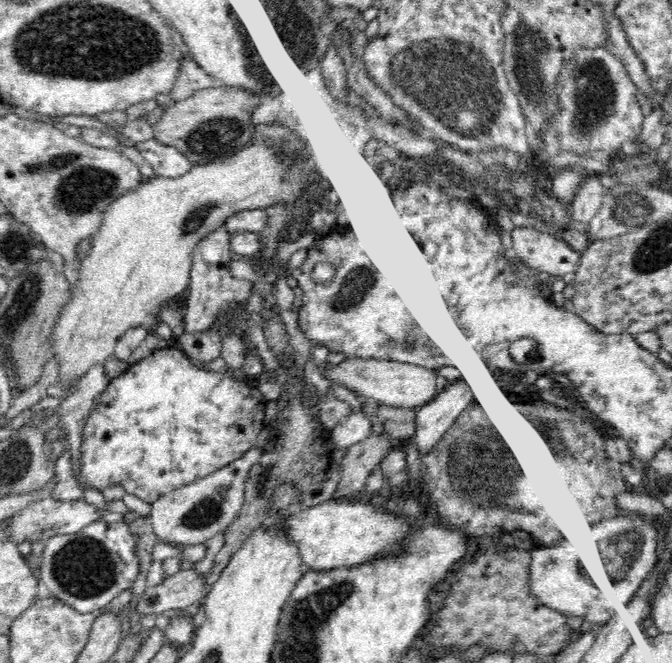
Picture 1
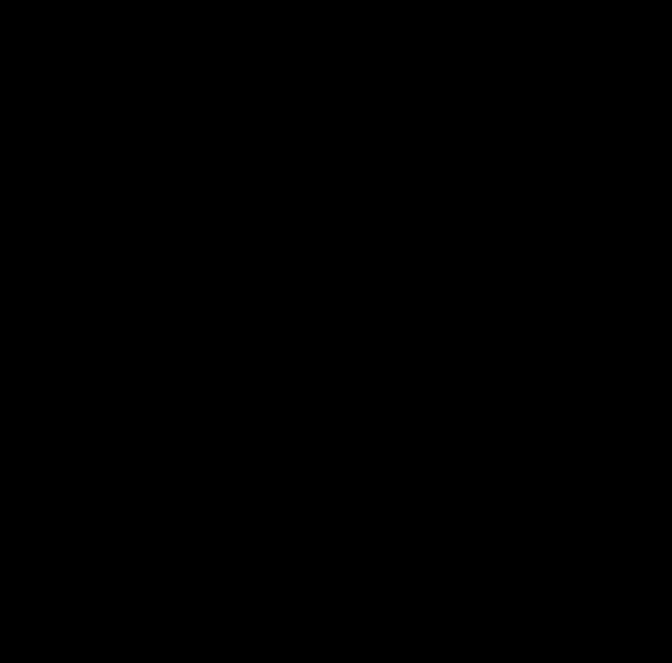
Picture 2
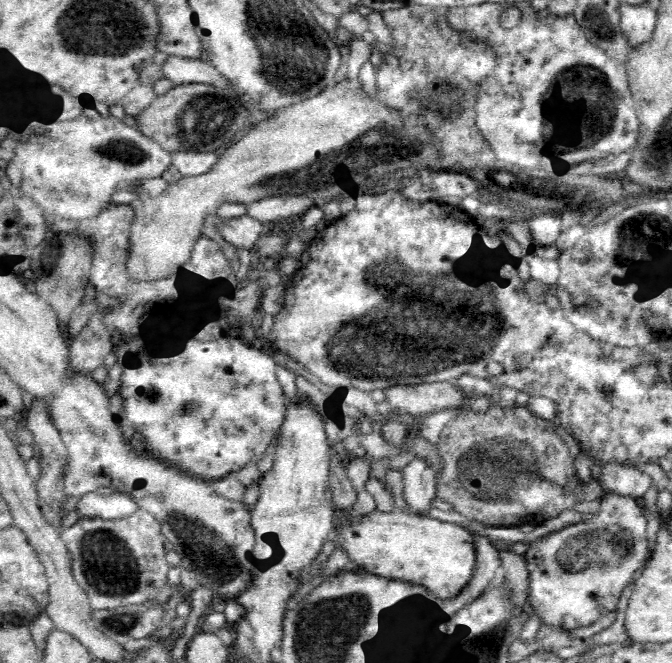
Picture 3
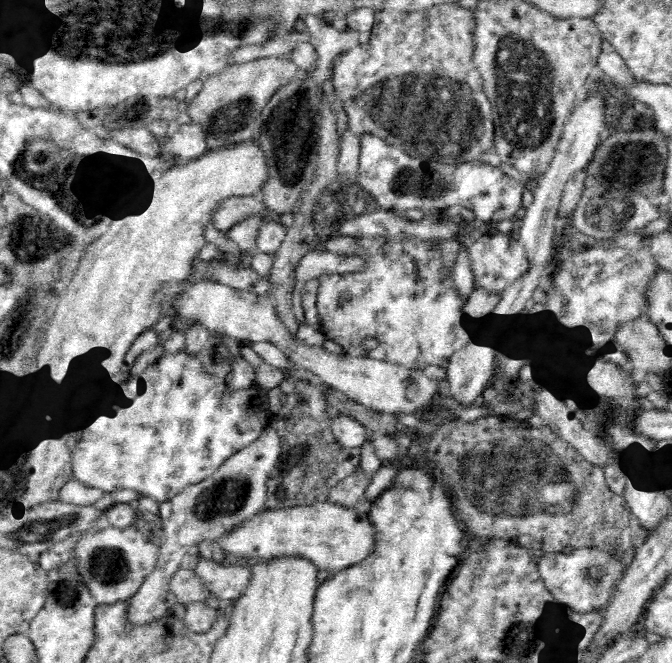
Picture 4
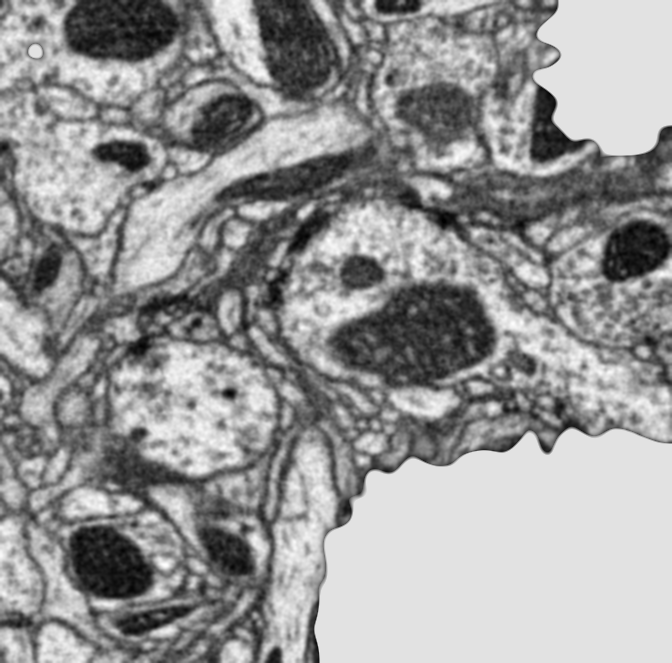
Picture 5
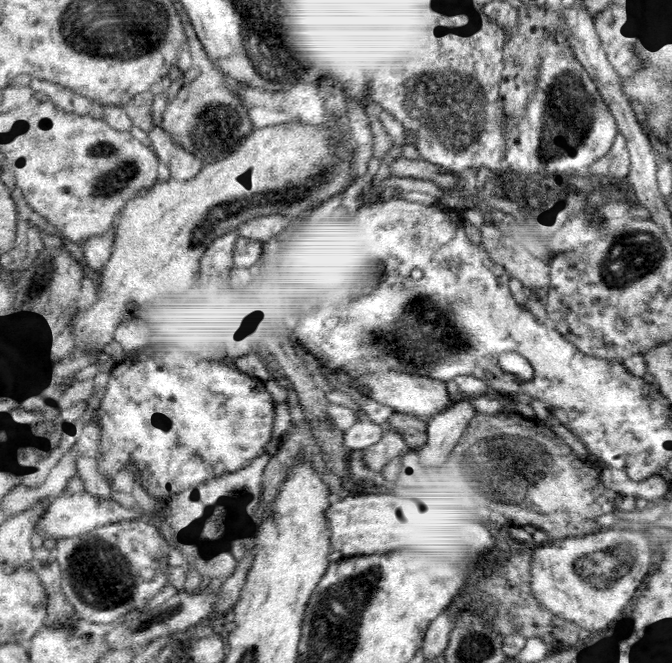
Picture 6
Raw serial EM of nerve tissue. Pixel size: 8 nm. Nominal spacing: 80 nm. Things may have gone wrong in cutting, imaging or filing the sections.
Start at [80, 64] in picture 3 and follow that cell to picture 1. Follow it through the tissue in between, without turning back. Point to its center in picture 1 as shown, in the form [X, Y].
[87, 47]

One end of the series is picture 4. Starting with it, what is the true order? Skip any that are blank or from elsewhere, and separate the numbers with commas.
4, 1, 6, 5, 3

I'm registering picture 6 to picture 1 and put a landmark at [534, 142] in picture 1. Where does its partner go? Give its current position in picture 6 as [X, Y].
[513, 158]

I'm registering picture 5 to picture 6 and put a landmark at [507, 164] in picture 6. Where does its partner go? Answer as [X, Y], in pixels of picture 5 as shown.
[500, 166]

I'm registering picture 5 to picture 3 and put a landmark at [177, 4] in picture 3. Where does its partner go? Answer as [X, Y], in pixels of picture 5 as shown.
[192, 2]

